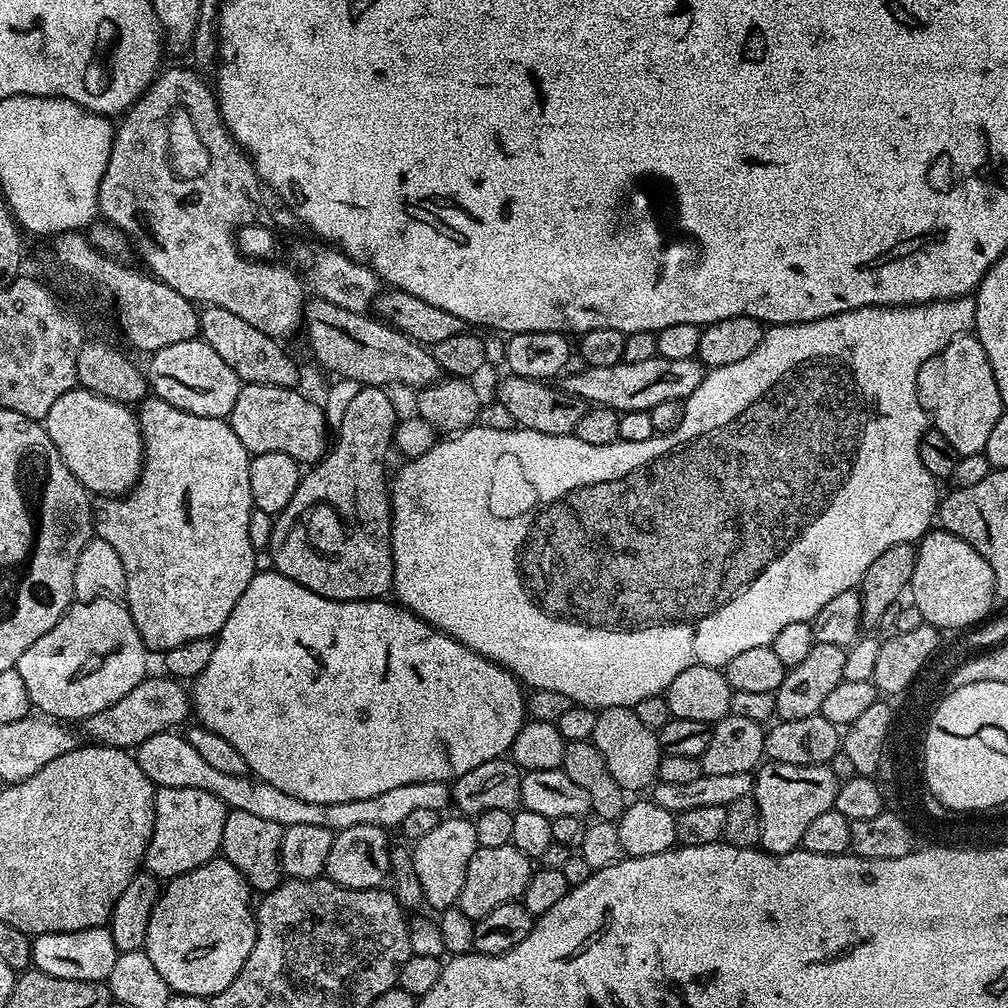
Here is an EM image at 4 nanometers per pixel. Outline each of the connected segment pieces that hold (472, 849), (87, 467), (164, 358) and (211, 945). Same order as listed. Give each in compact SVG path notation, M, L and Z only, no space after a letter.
M448 818L441 819L438 826L434 826L434 830L430 830L430 834L426 834L426 838L415 841L414 847L416 848L412 852L412 872L416 875L416 880L420 883L420 892L424 895L424 900L429 904L430 907L436 908L435 910L443 910L446 908L453 907L459 901L460 895L462 894L462 882L466 882L466 866L470 866L470 858L474 858L474 854L477 850L476 842L476 825L471 819L468 818L456 818L460 820L448 820Z
M77 386L62 394L62 398L58 398L54 406L50 406L42 423L50 434L50 442L54 442L58 454L62 454L62 462L66 462L74 478L78 478L78 482L83 488L87 488L89 493L96 495L97 492L97 497L107 498L131 492L140 476L140 468L144 464L144 440L140 436L137 413L129 405L115 404L90 390Z
M202 339L174 342L174 346L162 346L162 350L147 357L146 375L151 395L170 402L178 410L198 414L206 418L225 419L234 410L234 402L240 393L242 382L215 350L210 350Z
M223 858L206 862L163 885L160 898L150 914L143 951L147 952L150 962L154 962L158 974L166 978L173 993L211 998L238 978L256 941L256 918L253 905L248 905L248 895L250 889L244 875Z

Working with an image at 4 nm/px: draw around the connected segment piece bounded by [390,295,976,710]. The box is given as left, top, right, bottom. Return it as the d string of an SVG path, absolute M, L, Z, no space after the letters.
M971 295L959 296L953 300L934 300L931 304L910 304L902 308L859 308L842 314L834 314L830 318L822 318L814 322L798 322L797 324L773 324L765 331L762 342L749 354L748 357L734 362L730 366L713 368L705 371L702 386L694 390L684 401L684 417L682 426L670 434L651 436L646 442L626 442L619 439L614 444L606 446L590 446L590 442L582 442L575 436L551 436L538 434L529 428L513 426L506 430L490 430L473 426L465 432L457 432L447 437L448 444L438 442L426 454L414 456L403 461L404 465L393 475L390 480L390 499L392 502L392 586L391 591L396 592L395 599L403 607L409 608L413 614L420 616L433 628L452 636L462 642L471 650L485 656L496 664L513 672L516 679L523 682L529 689L558 690L558 694L566 694L573 705L582 708L631 708L632 705L642 702L642 698L659 696L667 693L670 682L695 664L723 669L730 658L743 654L753 646L769 646L778 630L790 626L790 622L811 621L834 598L842 594L842 590L850 590L859 585L861 578L866 574L870 562L882 554L890 546L899 544L912 544L919 541L925 532L933 527L934 517L938 512L938 495L936 496L937 477L931 476L922 466L918 458L918 446L924 433L929 431L930 421L927 413L918 402L915 393L915 379L918 378L919 367L928 358L942 351L950 342L952 336L960 333L971 333L976 318L976 302Z

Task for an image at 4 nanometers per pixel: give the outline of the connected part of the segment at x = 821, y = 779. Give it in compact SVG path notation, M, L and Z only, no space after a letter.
M764 762L754 772L754 799L762 818L759 847L774 856L794 852L800 848L802 834L818 814L833 811L838 781L828 764L778 764Z

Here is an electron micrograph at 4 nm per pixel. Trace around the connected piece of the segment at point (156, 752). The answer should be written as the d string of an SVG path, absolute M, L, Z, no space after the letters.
M176 730L154 734L154 738L146 738L146 742L142 742L139 748L135 749L134 755L138 766L142 766L142 774L146 774L146 778L150 778L157 788L206 790L206 794L214 794L214 798L228 805L229 809L250 810L250 814L258 814L258 818L278 822L283 828L326 826L333 834L350 830L350 826L378 826L385 830L396 830L399 829L402 818L408 817L413 810L434 810L443 813L444 807L449 807L450 804L450 788L443 780L410 782L410 786L398 786L382 794L374 794L374 798L358 798L354 802L306 802L302 798L294 798L294 794L286 794L270 786L264 780L249 778L247 775L226 774L214 766L209 766L202 759L202 754L198 754L194 746L190 746L187 735Z

